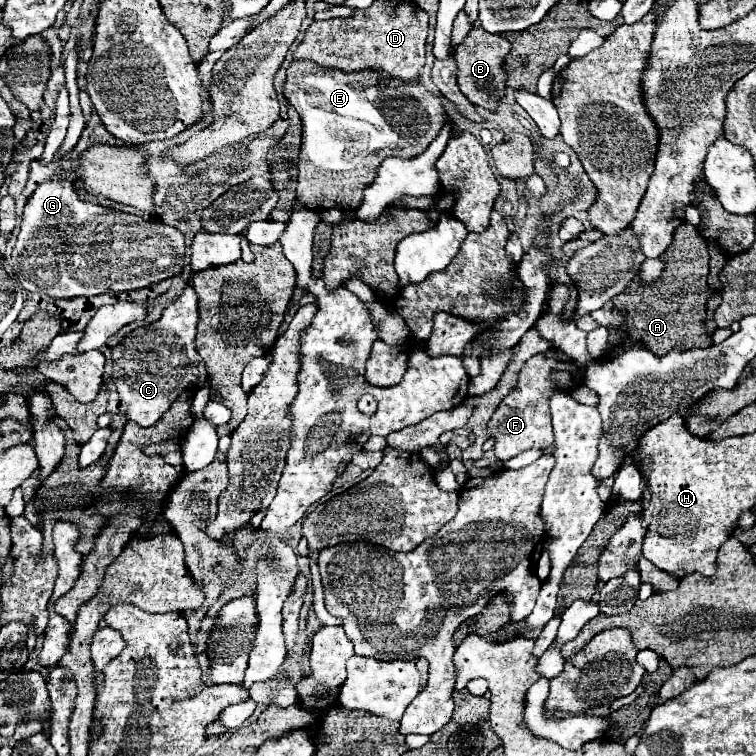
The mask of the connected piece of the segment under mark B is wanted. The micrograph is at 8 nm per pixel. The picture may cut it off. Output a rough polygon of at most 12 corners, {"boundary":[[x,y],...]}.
{"boundary":[[480,25],[454,49],[460,91],[496,111],[512,45]]}

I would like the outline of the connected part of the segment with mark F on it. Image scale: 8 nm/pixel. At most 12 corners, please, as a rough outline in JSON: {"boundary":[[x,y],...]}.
{"boundary":[[556,347],[536,353],[488,423],[494,451],[508,461],[548,449],[554,435],[550,379],[586,369]]}

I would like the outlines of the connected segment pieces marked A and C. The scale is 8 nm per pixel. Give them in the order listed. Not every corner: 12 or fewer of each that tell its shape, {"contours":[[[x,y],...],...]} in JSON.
{"contours":[[[682,223],[652,283],[612,299],[656,355],[710,347],[708,243]],[[188,285],[112,349],[128,419],[154,425],[204,385]]]}

